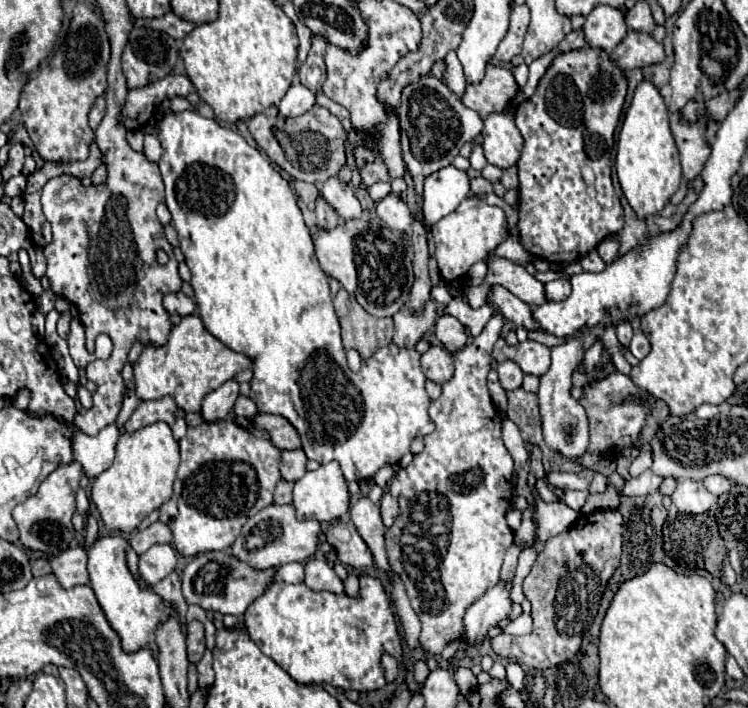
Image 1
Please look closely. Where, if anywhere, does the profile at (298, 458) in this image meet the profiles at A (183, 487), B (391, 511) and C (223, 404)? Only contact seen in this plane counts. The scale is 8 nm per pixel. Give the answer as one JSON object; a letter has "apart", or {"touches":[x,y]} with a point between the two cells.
{"A":{"touches":[279,464]},"B":"apart","C":"apart"}

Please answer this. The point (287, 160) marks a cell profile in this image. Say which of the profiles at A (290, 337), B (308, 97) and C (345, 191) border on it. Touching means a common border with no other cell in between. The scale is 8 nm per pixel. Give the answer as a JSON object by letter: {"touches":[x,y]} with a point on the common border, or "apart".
{"A":{"touches":[274,164]},"B":{"touches":[298,115]},"C":{"touches":[327,180]}}

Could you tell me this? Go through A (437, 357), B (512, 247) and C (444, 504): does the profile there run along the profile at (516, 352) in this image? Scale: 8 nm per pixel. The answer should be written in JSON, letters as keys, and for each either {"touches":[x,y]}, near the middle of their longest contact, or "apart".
{"A":"apart","B":"apart","C":{"touches":[492,349]}}

